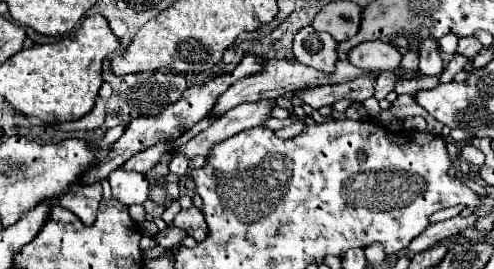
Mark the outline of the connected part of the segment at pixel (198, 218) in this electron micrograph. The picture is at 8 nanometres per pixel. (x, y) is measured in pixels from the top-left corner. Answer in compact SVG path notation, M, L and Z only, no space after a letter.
M192 204L190 208L186 208L186 210L180 210L180 212L174 216L172 224L178 226L178 228L184 228L186 234L192 236L192 238L198 240L198 242L204 240L204 236L206 236L206 232L208 232L200 208L196 208L194 204Z

